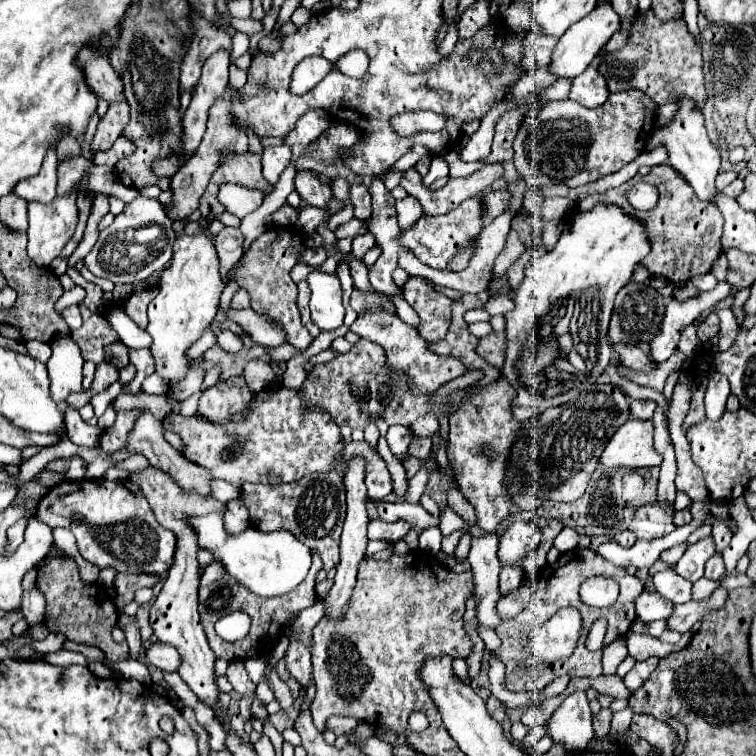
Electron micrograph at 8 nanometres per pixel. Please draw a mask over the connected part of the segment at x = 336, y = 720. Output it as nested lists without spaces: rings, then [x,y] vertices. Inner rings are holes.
[[[330,717],[328,719],[328,729],[334,731],[336,735],[346,735],[356,725],[358,725],[358,720],[353,717]]]

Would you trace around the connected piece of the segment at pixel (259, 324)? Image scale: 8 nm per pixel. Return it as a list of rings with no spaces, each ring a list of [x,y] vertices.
[[[228,309],[226,311],[226,317],[234,323],[238,323],[250,337],[252,341],[256,343],[262,343],[262,345],[282,345],[282,337],[284,337],[284,331],[280,331],[278,327],[272,327],[272,323],[264,317],[256,317],[256,313],[250,311],[250,315],[242,315],[244,311],[234,311],[234,309]]]

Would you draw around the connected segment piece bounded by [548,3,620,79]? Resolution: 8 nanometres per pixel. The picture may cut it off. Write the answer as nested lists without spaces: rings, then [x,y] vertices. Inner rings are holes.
[[[598,3],[596,9],[584,17],[582,21],[574,23],[556,43],[554,51],[552,51],[552,61],[548,65],[548,71],[556,75],[556,79],[566,77],[566,79],[574,79],[576,75],[584,73],[586,67],[592,63],[592,59],[600,53],[600,49],[610,41],[610,37],[618,31],[620,27],[620,15],[612,9],[610,3]]]

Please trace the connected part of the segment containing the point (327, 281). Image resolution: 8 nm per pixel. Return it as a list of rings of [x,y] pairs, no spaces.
[[[316,267],[310,271],[306,281],[312,289],[312,297],[310,297],[312,321],[322,331],[340,327],[344,321],[344,313],[346,313],[344,305],[342,305],[340,279],[332,273],[326,273],[320,267]]]

